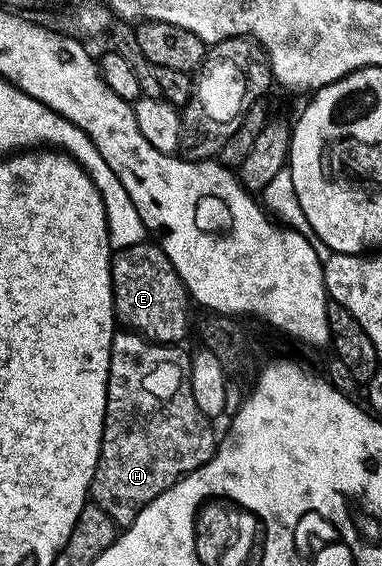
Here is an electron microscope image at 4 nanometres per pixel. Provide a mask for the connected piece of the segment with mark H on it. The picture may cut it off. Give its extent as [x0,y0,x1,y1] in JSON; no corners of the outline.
[89,332,219,527]

